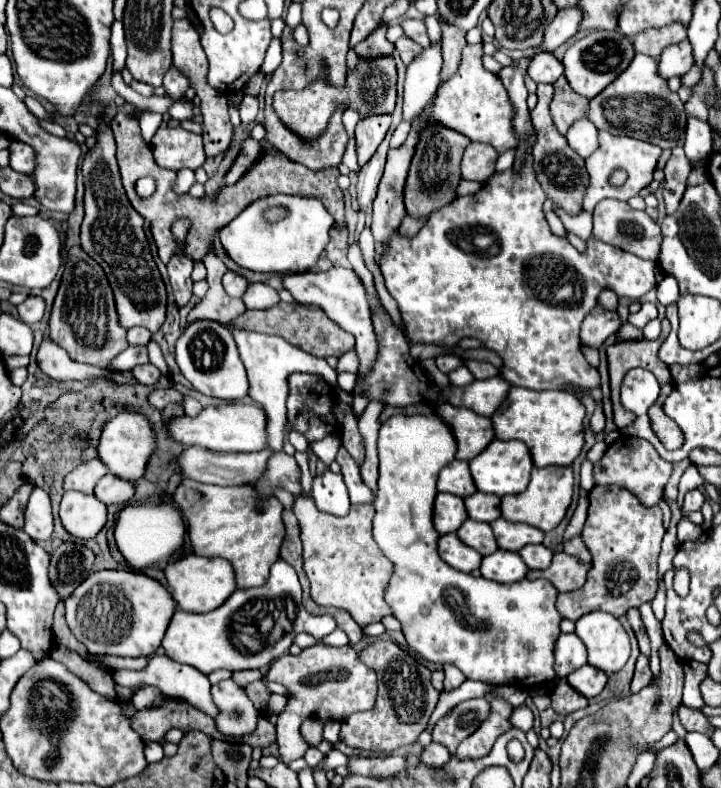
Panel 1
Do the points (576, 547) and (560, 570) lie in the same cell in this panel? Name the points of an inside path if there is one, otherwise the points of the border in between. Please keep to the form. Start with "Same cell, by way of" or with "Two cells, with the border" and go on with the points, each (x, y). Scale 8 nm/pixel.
Two cells, with the border (563, 551), (566, 554), (577, 556), (582, 562), (591, 563)

